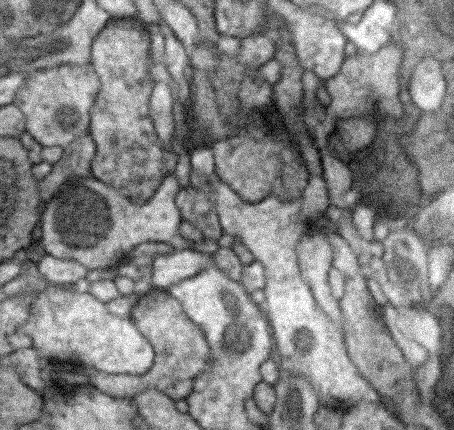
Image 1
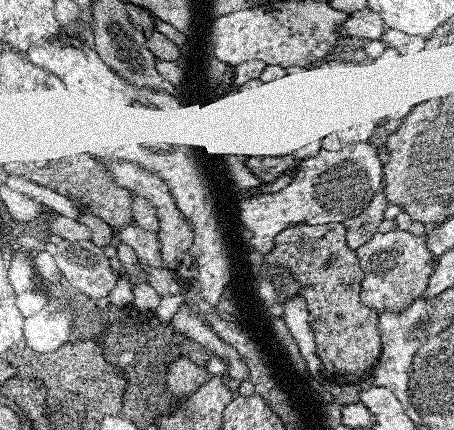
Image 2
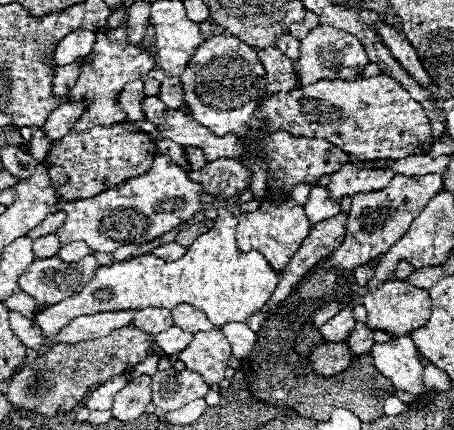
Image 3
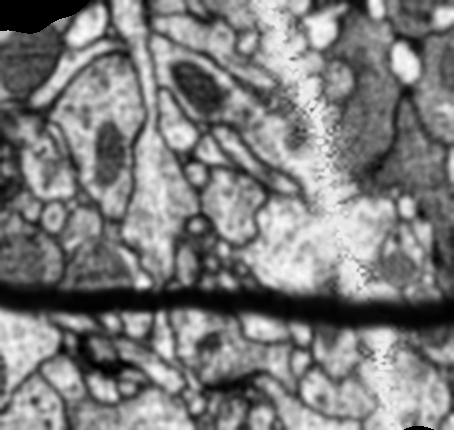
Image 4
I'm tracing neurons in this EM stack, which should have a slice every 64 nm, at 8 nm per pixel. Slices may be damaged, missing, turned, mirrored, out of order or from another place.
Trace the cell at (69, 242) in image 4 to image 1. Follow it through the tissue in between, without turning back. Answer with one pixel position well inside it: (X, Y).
(76, 161)

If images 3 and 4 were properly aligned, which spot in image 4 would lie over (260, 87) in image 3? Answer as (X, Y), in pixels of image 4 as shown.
(96, 244)

